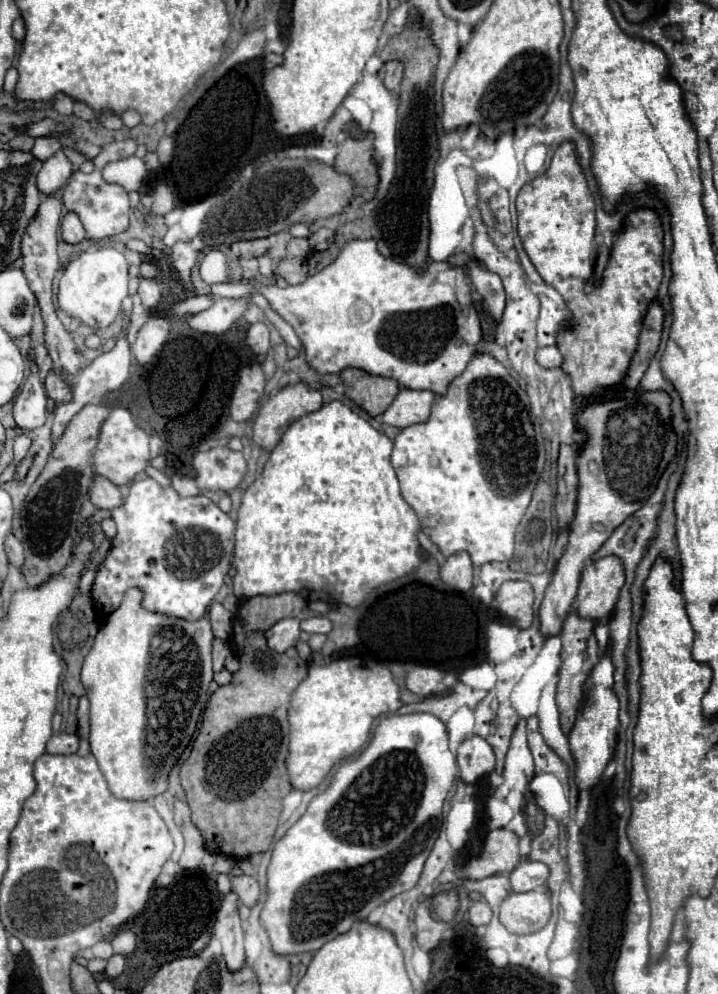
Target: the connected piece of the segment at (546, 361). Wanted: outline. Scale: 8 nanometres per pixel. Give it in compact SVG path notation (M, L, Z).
M552 345L552 347L542 347L542 349L538 349L536 361L538 361L542 367L560 367L562 361L564 361L564 357L562 357L562 353L558 351L558 347Z

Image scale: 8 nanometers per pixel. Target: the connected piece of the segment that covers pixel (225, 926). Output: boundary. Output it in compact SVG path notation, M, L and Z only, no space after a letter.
M228 891L216 913L212 935L222 943L222 955L230 971L238 971L244 965L244 935L242 919L238 913L238 899L234 891Z

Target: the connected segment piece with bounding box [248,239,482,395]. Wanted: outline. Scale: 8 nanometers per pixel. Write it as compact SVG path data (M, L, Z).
M374 239L346 243L326 269L310 275L300 285L280 289L272 283L264 285L258 279L250 279L248 285L262 293L272 309L294 327L304 343L306 361L318 373L340 373L346 367L356 367L370 375L392 377L408 389L430 389L438 395L446 395L452 379L456 379L466 369L470 357L476 355L476 345L482 337L480 319L470 299L470 279L462 267L454 267L446 261L428 261L424 271L414 271L406 263L384 257L376 249Z

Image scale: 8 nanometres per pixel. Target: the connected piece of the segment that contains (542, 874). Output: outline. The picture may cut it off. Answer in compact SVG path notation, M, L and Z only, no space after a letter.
M520 861L510 873L510 883L514 893L528 893L534 889L544 889L548 881L548 865L540 861Z

